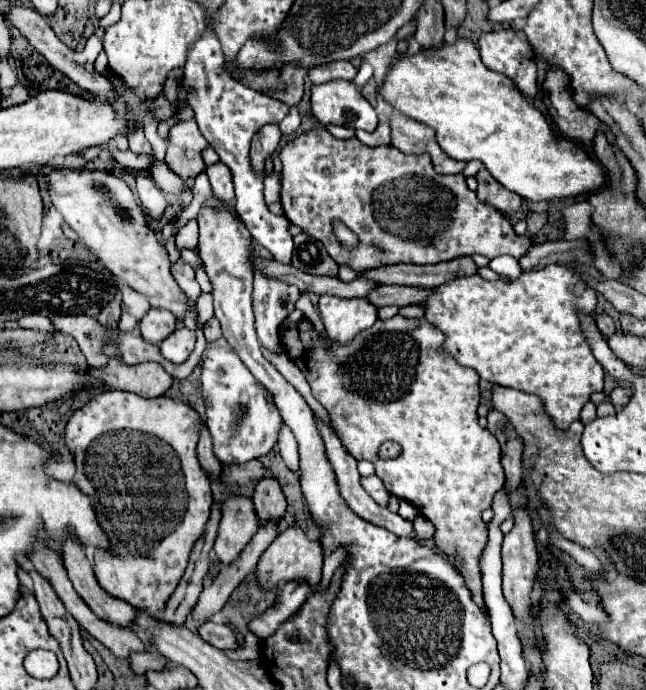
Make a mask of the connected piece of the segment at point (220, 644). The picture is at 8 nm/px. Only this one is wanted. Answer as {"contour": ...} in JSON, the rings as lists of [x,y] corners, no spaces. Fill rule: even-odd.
{"contour":[[[206,621],[200,625],[198,635],[210,643],[212,647],[220,649],[220,651],[228,651],[228,649],[238,649],[238,639],[232,631],[230,625],[224,623],[214,623],[214,621]]]}

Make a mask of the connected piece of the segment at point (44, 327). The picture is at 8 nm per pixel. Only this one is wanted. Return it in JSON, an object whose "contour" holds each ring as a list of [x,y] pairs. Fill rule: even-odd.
{"contour":[[[24,315],[22,319],[18,319],[18,325],[23,328],[40,329],[42,331],[49,331],[49,328],[54,328],[50,319],[46,319],[44,315]]]}

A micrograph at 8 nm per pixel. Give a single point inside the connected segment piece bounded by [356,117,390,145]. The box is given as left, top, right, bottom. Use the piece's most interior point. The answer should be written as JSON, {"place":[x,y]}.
{"place":[381,136]}

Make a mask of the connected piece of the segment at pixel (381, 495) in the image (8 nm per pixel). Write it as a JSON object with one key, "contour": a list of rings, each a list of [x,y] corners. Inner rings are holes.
{"contour":[[[376,475],[362,477],[362,487],[366,489],[366,493],[368,493],[380,507],[388,507],[388,501],[390,501],[392,495],[384,489],[382,481],[380,481]]]}

